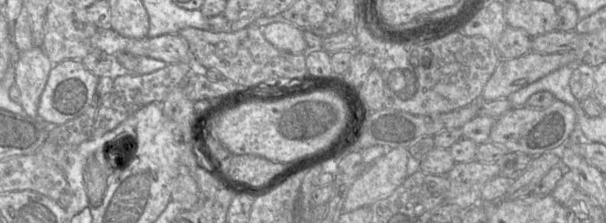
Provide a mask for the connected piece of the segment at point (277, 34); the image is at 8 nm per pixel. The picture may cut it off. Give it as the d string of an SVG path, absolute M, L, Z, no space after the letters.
M273 22L261 29L264 37L280 50L295 54L306 54L309 51L303 30L292 23Z

